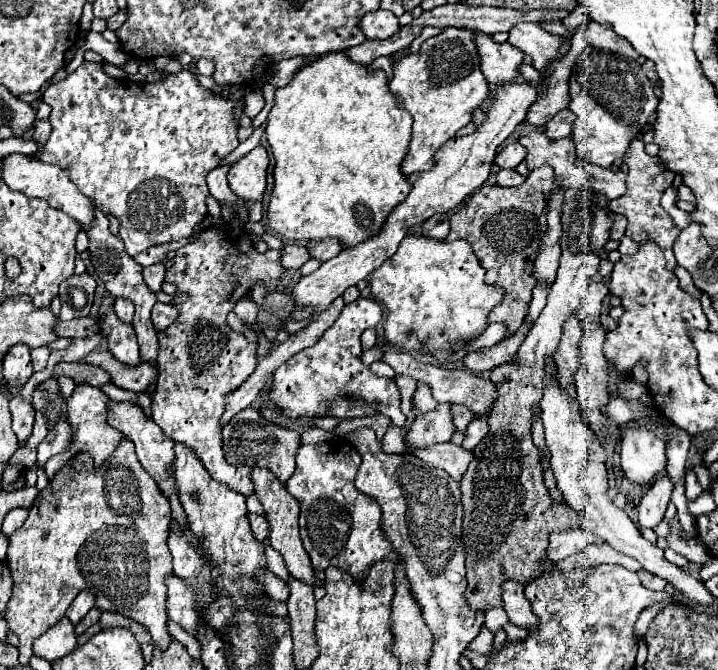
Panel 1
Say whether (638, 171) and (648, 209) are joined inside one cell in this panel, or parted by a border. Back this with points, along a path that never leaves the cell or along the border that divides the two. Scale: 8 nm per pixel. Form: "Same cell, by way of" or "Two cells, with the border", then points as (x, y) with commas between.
Same cell, by way of (636, 191)

